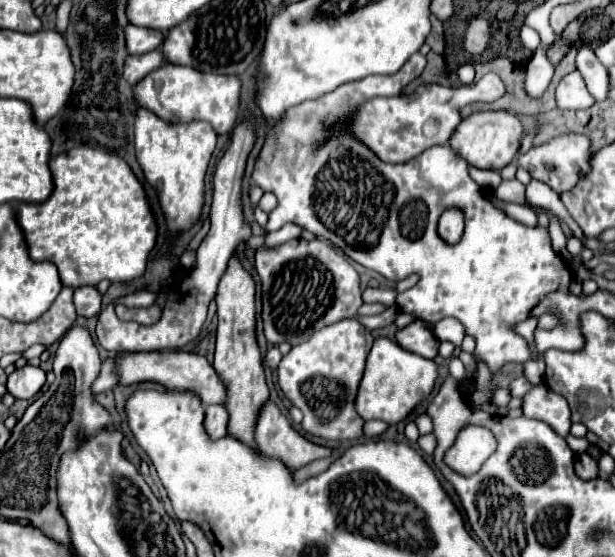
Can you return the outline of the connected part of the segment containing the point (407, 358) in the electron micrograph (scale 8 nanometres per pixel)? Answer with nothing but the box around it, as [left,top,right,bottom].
[355,337,437,423]

